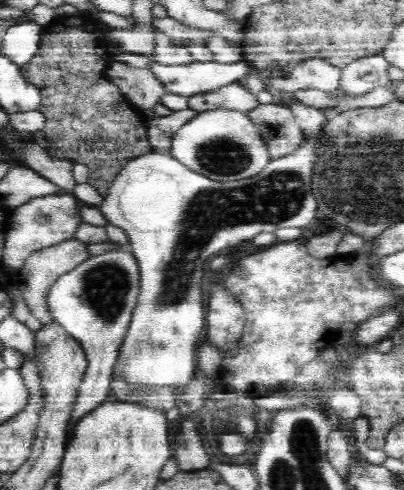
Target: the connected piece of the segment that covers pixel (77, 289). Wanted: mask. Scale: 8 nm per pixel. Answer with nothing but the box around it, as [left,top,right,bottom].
[48,246,141,451]

